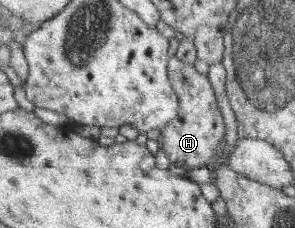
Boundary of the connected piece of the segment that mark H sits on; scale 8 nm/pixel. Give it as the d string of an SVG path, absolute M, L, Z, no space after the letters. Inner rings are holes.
M177 55L170 57L168 73L179 97L181 110L171 123L161 129L157 142L170 162L189 171L198 168L202 160L208 161L215 157L226 137L226 121L207 75L199 73L194 65L181 61Z

